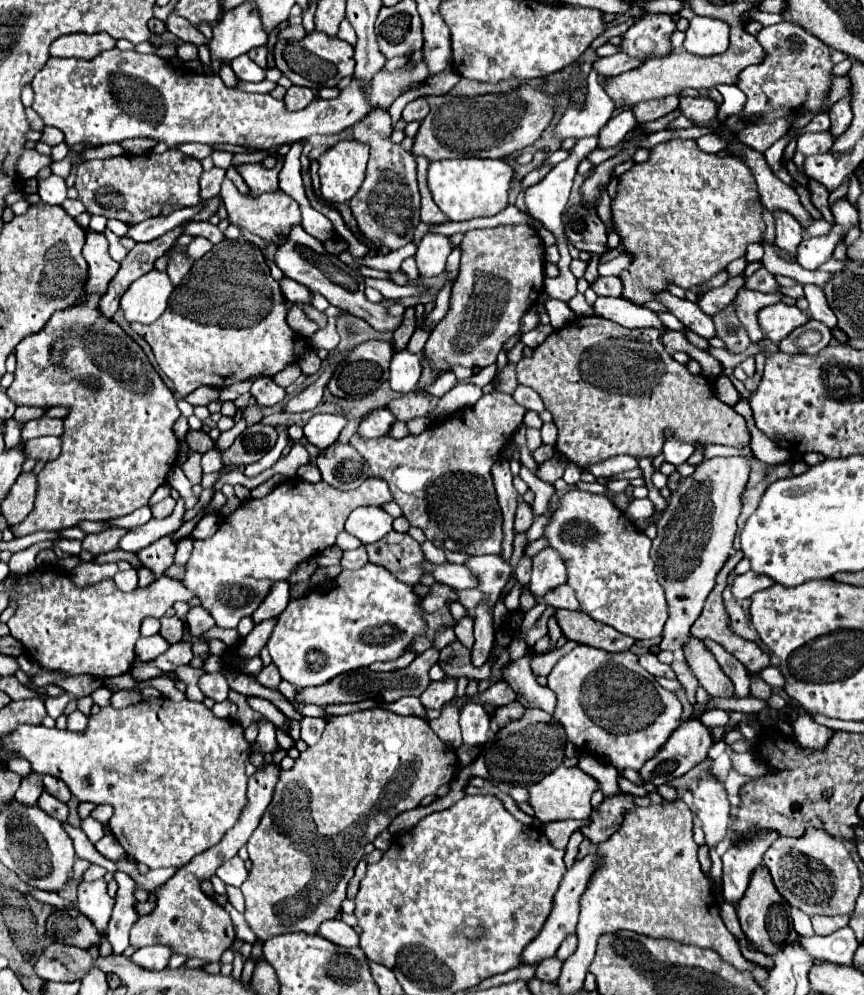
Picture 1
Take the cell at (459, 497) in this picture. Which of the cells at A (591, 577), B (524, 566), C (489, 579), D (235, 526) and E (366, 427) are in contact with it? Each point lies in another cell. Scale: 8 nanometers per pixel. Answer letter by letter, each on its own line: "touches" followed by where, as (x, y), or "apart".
A: apart
B: apart
C: touches (483, 554)
D: touches (386, 483)
E: touches (370, 438)

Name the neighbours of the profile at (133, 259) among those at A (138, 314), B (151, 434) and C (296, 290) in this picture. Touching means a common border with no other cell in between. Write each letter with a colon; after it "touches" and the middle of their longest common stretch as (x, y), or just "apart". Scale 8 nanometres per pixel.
A: touches (132, 282)
B: touches (105, 292)
C: apart

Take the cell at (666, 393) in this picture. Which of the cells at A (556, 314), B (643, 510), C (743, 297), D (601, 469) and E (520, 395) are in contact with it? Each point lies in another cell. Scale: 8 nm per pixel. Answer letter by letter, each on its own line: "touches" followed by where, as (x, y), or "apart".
A: touches (565, 324)
B: apart
C: apart
D: touches (611, 457)
E: touches (535, 392)

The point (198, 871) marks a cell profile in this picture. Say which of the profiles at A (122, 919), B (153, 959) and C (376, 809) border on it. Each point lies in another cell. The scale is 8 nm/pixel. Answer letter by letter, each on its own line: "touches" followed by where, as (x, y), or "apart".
A: touches (129, 930)
B: touches (158, 944)
C: touches (265, 809)

